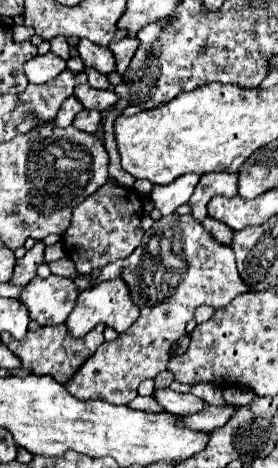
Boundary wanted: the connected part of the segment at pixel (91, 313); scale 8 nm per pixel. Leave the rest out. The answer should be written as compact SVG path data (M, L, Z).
M115 278L115 280L107 280L107 282L99 282L89 290L83 290L79 294L79 300L73 308L73 312L69 314L69 318L65 320L67 332L73 338L83 338L89 330L93 330L97 324L105 324L111 326L115 332L125 332L129 330L129 326L137 320L137 306L133 304L131 296L129 296L129 288L127 284L123 284L123 280Z

